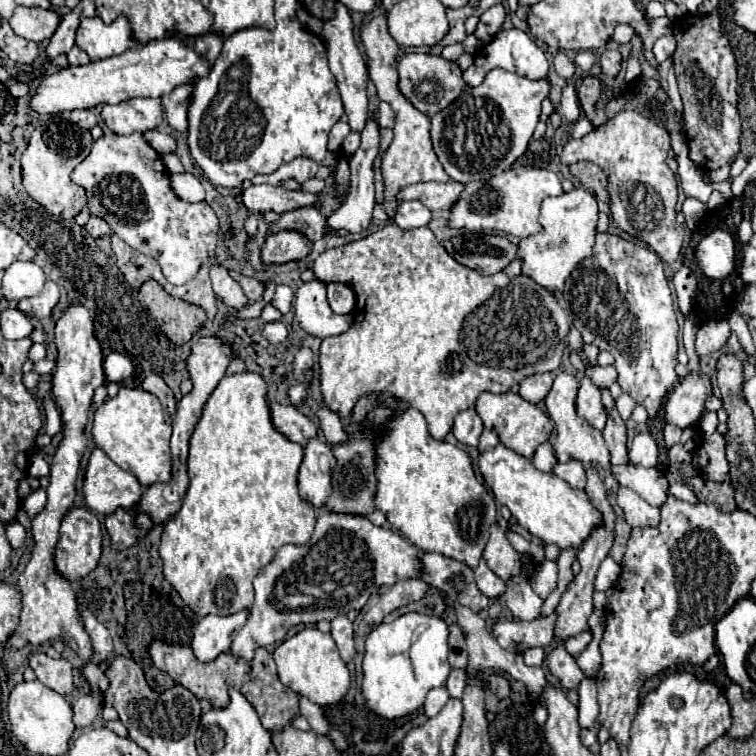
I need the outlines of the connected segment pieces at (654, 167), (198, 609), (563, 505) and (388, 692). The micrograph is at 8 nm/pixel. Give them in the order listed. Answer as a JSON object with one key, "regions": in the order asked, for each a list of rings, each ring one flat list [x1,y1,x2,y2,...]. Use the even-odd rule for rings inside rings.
{"regions":[[[620,112,606,124,594,128,588,136,580,140,570,140,562,154,560,160,562,164,566,162,578,162,586,160,592,164,598,164,606,176,608,176,608,190,610,190,610,210,616,226,640,240,644,240,664,262,674,262,680,256,682,250,682,240,684,240,684,226,678,226,676,222,676,202,678,202,678,182,674,172,666,166,666,156,670,152,670,136,664,128,658,124,646,120,638,112]],[[256,372,224,376,208,398,202,418,190,438,190,486,182,508,164,524,160,556,164,562,166,580,198,616,228,616,242,608,252,608,252,580,258,576,258,572,274,558,274,552,280,546,306,544,314,530,318,514,310,504,300,500,296,482,304,448,288,440,272,424,266,394,268,384]],[[502,444,490,452,482,452,478,458,478,468,484,476,484,482,492,488,496,502,506,506,518,524,544,544,554,544,560,550,578,550,592,530,602,524,602,514,590,502,586,490,572,488,554,474,538,472,532,460,508,450]],[[416,612,372,628,362,660,362,696,366,704,388,720,416,712,424,704,428,690,444,686,448,680,448,634,448,624,442,618]]]}

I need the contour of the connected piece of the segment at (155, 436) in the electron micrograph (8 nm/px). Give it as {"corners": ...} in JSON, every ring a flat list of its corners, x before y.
{"corners":[[122,386,114,398,106,398,106,402,96,408,92,422,92,438,96,446,102,448,122,470,134,472,142,486,170,482,170,432,172,420,160,400,146,390,126,386]]}

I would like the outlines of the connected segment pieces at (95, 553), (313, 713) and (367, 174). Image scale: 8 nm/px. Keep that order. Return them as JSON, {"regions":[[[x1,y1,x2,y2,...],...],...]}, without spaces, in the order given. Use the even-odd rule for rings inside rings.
{"regions":[[[72,508,68,514,62,518,60,524,60,538,54,548,54,564,56,572,62,574,70,582,80,582,88,572,92,572,100,560,100,546,102,546,102,528,94,512,86,508],[96,558,96,564,94,564]],[[300,698,300,714,310,722,310,726,312,726,312,730,314,732,318,732,318,734,328,734,330,732,330,724,326,722,326,718,324,718,324,714,322,714,322,708,318,706,318,704,314,704,314,702,310,702,308,698]],[[368,118,366,128,360,132,362,144,360,148,350,156,350,170,352,170,352,182,348,188,348,198,346,202,332,214,328,216,328,226,334,230,348,230,348,232,362,232,370,220,372,220,372,210,374,210,374,160,380,154,380,124,376,118]]]}

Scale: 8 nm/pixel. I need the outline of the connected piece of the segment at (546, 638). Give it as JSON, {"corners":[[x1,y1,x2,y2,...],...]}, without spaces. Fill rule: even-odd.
{"corners":[[556,614,548,618,536,618,530,622,524,620,496,620,492,624,492,636,504,650,524,652,532,646,550,646,554,640,554,622]]}

